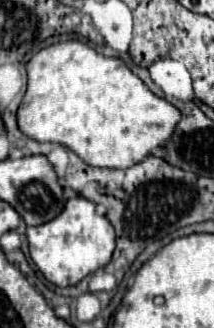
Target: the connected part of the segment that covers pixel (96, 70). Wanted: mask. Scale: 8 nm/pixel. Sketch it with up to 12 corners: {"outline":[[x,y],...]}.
{"outline":[[64,41],[30,59],[18,127],[128,169],[182,113],[122,59]]}

